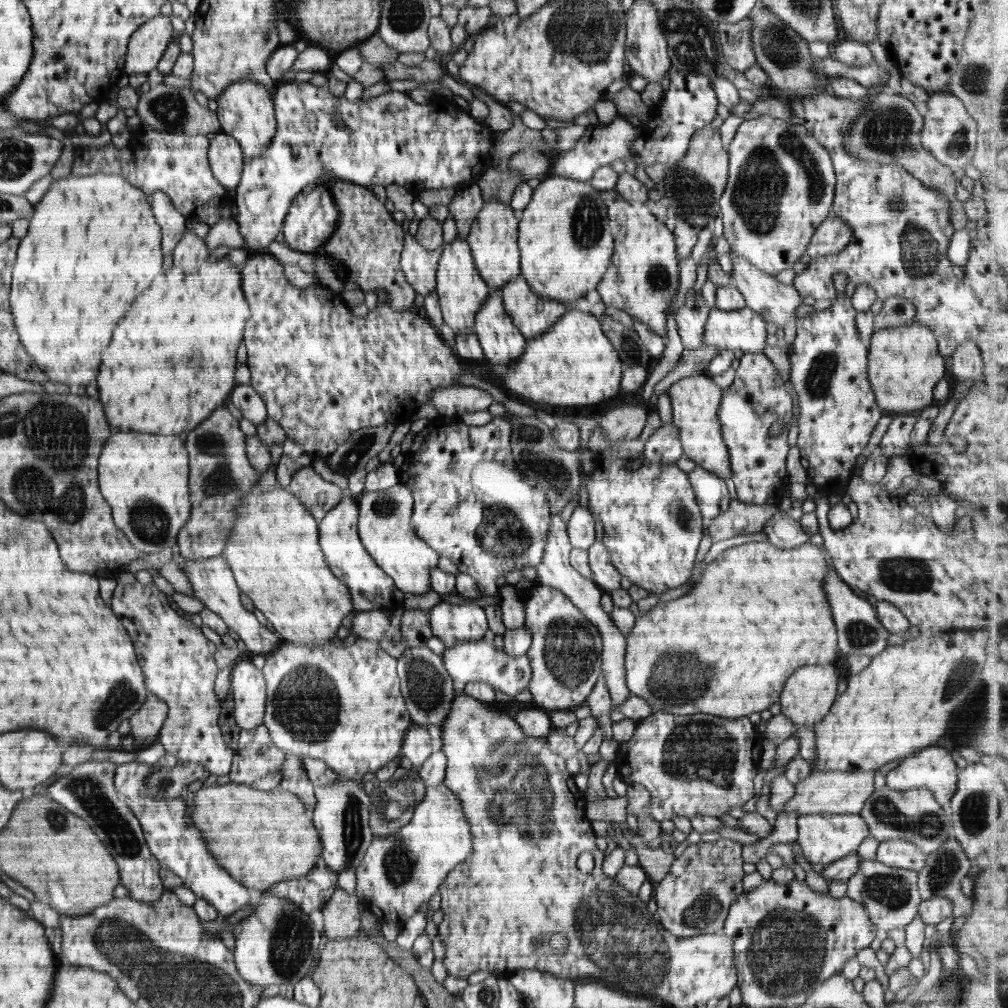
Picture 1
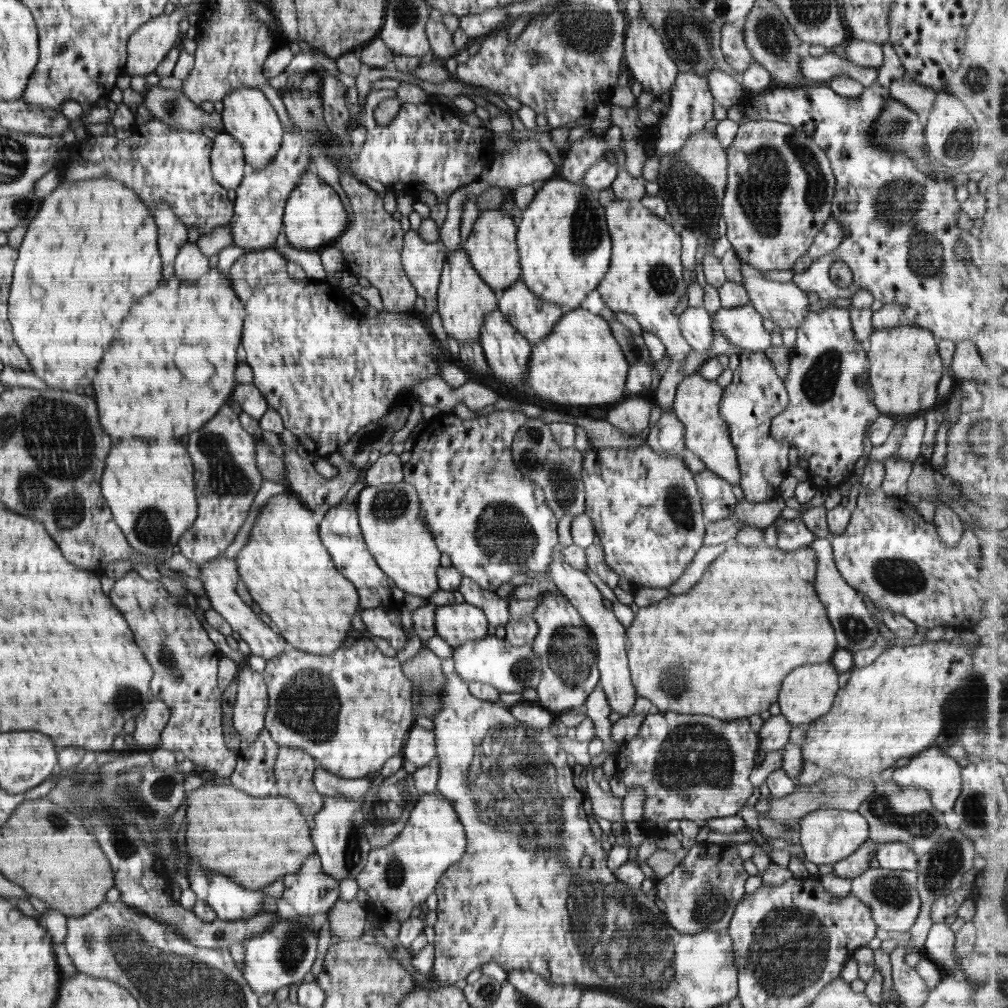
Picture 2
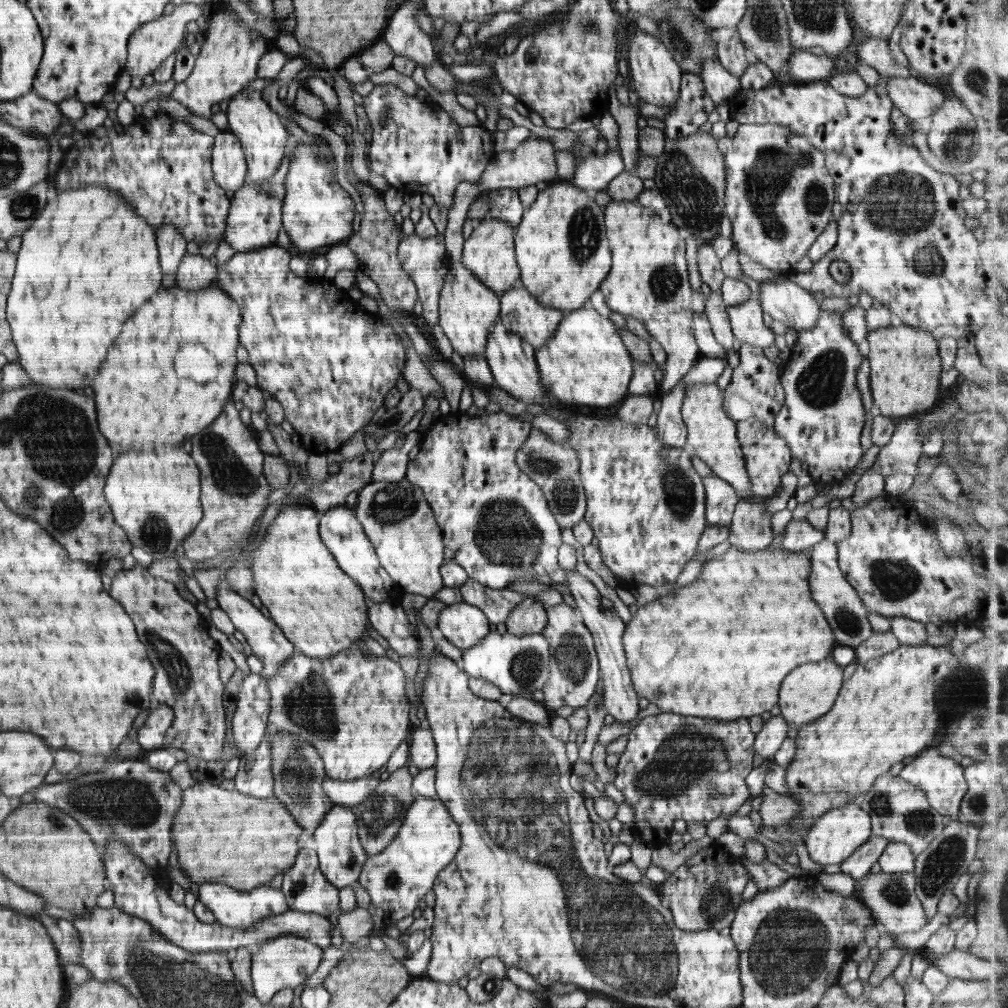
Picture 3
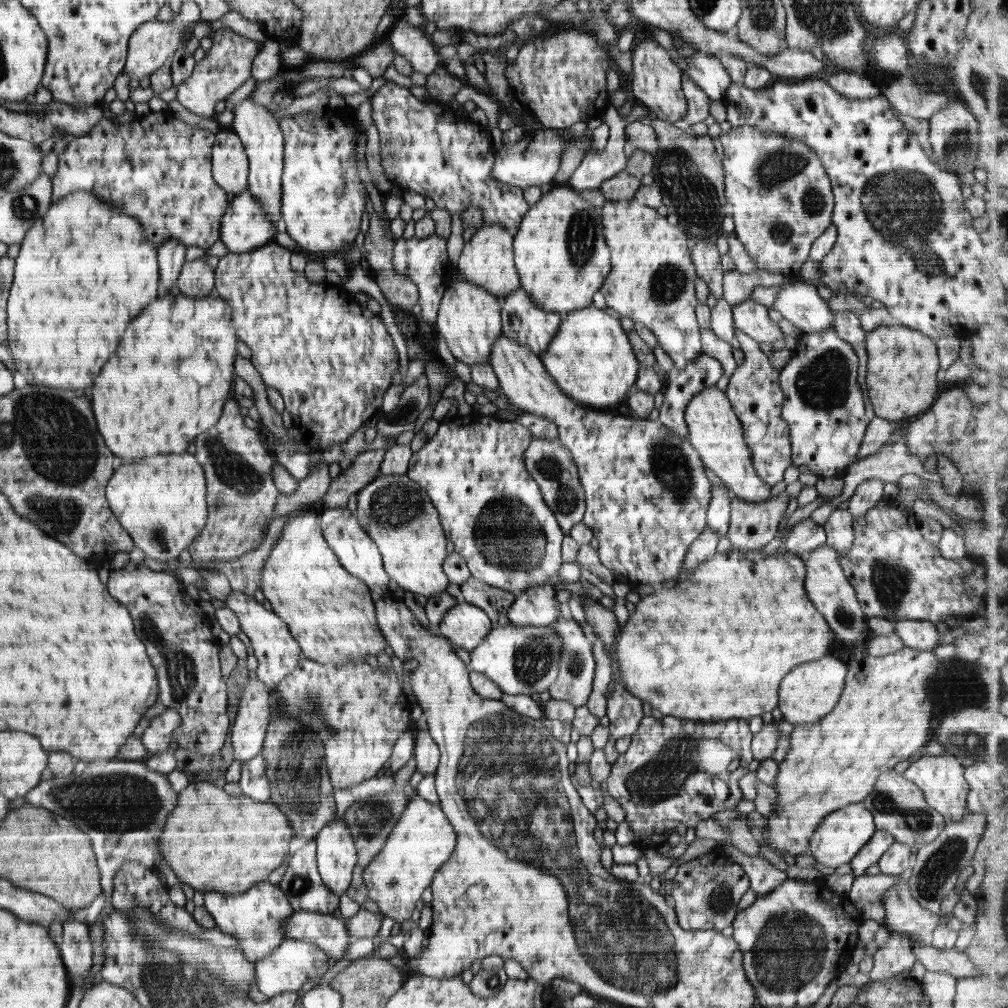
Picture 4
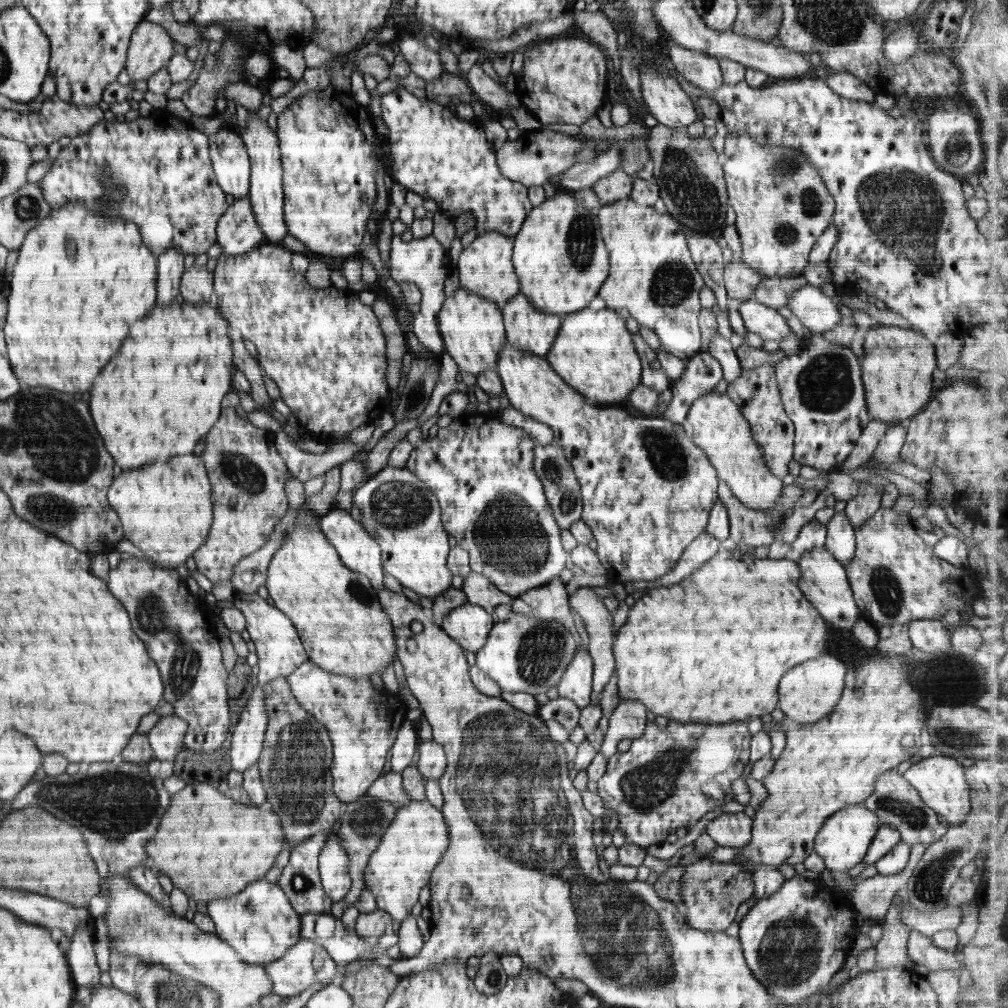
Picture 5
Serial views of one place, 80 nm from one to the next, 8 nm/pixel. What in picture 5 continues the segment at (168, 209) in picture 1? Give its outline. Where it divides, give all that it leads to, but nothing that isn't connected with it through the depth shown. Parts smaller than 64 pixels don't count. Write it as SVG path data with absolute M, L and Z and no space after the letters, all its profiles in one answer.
M176 248L166 250L157 257L157 280L156 290L158 305L175 305L175 296L179 293L181 278L184 275L184 260Z

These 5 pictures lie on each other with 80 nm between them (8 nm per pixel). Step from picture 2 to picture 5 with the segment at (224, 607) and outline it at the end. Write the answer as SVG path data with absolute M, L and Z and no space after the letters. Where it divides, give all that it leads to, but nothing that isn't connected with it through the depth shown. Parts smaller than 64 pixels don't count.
M237 592L232 599L232 604L244 615L245 629L248 630L256 647L256 654L259 659L255 668L255 675L260 684L264 685L281 676L287 677L302 663L309 660L297 630L295 630L288 616L273 604L270 605L268 601L262 599L257 592L250 595Z

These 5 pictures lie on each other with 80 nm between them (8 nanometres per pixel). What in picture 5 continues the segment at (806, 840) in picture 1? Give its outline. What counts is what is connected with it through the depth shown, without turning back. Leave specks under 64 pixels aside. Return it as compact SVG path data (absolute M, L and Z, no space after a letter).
M862 804L850 805L825 820L814 839L814 850L824 861L828 871L846 873L860 862L864 862L864 855L880 827L881 822L874 812L870 812Z

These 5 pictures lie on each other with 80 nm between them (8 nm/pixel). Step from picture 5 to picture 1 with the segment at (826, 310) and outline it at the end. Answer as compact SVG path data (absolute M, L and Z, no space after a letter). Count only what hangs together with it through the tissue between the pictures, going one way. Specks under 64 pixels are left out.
M733 251L729 254L732 257L731 284L745 298L747 308L762 316L762 319L766 323L775 322L779 328L782 328L790 320L797 320L796 310L802 304L802 296L800 296L800 293L796 291L793 285L787 286L786 284L782 284L782 282L778 282L775 277L758 271L758 268L749 264Z

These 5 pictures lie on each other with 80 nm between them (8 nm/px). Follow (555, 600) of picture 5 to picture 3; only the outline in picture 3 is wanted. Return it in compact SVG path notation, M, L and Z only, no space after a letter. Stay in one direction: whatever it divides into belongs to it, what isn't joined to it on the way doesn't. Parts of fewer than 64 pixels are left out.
M527 595L515 606L505 620L507 632L514 636L528 636L542 632L547 623L546 606L535 599L536 595Z

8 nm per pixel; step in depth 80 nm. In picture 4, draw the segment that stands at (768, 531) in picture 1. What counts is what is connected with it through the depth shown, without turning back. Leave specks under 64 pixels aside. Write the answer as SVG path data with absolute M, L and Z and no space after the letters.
M809 517L790 529L785 545L788 553L805 557L815 548L826 543L826 540L827 535L823 525L816 524Z

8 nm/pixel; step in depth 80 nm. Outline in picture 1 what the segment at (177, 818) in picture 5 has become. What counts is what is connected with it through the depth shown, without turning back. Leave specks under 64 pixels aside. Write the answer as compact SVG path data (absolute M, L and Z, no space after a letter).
M230 782L224 786L216 785L189 791L188 795L190 802L196 807L191 814L193 823L204 834L208 850L212 848L212 854L218 864L246 888L262 891L272 887L274 882L304 876L314 868L318 857L321 857L322 841L314 826L312 815L302 804L302 800L288 791L277 789L262 792L244 784Z

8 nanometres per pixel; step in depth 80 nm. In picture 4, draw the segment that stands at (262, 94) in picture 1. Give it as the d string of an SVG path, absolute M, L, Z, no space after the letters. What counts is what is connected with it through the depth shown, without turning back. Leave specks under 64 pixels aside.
M248 97L235 105L233 113L235 119L231 131L240 137L249 160L248 190L263 204L267 217L276 227L280 226L282 223L281 176L285 142L284 133L278 121L279 115L274 115L266 106L255 103Z

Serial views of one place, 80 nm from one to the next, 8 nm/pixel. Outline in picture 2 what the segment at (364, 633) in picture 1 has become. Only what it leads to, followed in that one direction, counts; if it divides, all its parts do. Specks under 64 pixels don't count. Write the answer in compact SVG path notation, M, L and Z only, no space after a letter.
M380 606L362 609L359 613L366 626L367 635L384 638L396 651L402 650L410 642L406 642L407 633L402 629L396 610Z

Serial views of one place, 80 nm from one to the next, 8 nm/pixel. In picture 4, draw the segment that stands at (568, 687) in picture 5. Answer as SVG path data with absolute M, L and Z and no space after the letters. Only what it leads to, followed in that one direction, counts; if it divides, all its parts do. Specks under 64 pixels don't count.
M567 610L551 624L551 628L561 638L562 644L559 650L558 674L556 680L548 687L548 692L554 700L567 700L576 707L584 706L592 694L596 670L593 642L588 640L584 630Z

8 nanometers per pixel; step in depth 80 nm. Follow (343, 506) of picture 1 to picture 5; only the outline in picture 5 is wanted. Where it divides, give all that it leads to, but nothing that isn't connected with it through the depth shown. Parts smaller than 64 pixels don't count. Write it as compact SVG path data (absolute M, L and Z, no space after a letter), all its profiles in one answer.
M335 507L325 515L320 516L318 524L320 524L327 541L337 550L342 564L345 564L346 568L358 572L358 574L367 576L378 592L379 586L384 582L385 570L381 561L381 548L368 534L368 531L352 518L350 512Z

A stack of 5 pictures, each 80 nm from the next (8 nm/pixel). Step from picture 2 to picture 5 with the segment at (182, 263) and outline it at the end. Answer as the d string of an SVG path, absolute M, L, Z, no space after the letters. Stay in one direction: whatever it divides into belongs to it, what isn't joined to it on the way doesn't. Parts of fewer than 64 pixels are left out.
M191 267L181 278L180 290L182 298L190 304L208 304L213 301L213 273L206 267Z

